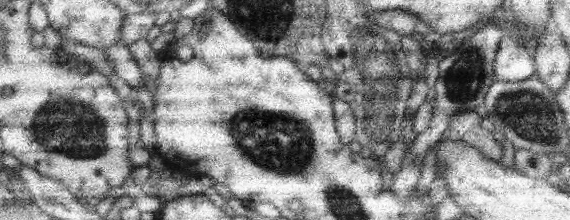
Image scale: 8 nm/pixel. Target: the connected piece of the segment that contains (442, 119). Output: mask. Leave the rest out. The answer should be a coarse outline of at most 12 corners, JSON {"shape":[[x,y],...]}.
{"shape":[[499,21],[439,65],[429,126],[416,136],[391,190],[408,201],[422,158],[449,119],[475,111],[496,78]]}

